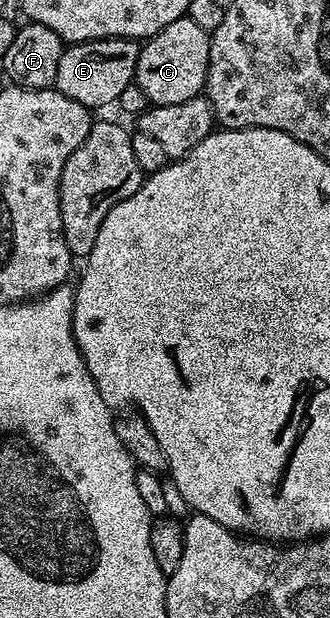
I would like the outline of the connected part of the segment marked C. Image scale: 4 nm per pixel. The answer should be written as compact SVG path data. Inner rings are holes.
M186 17L173 21L140 46L134 83L145 93L148 104L181 105L206 88L210 48L211 36L201 25Z

